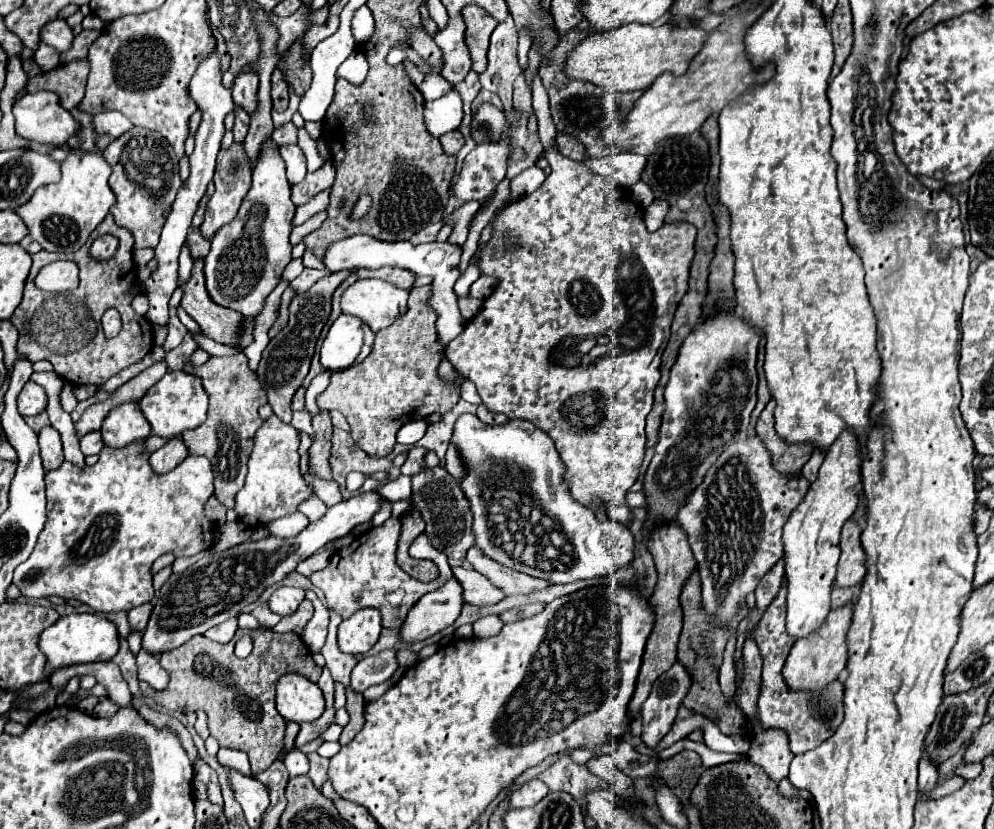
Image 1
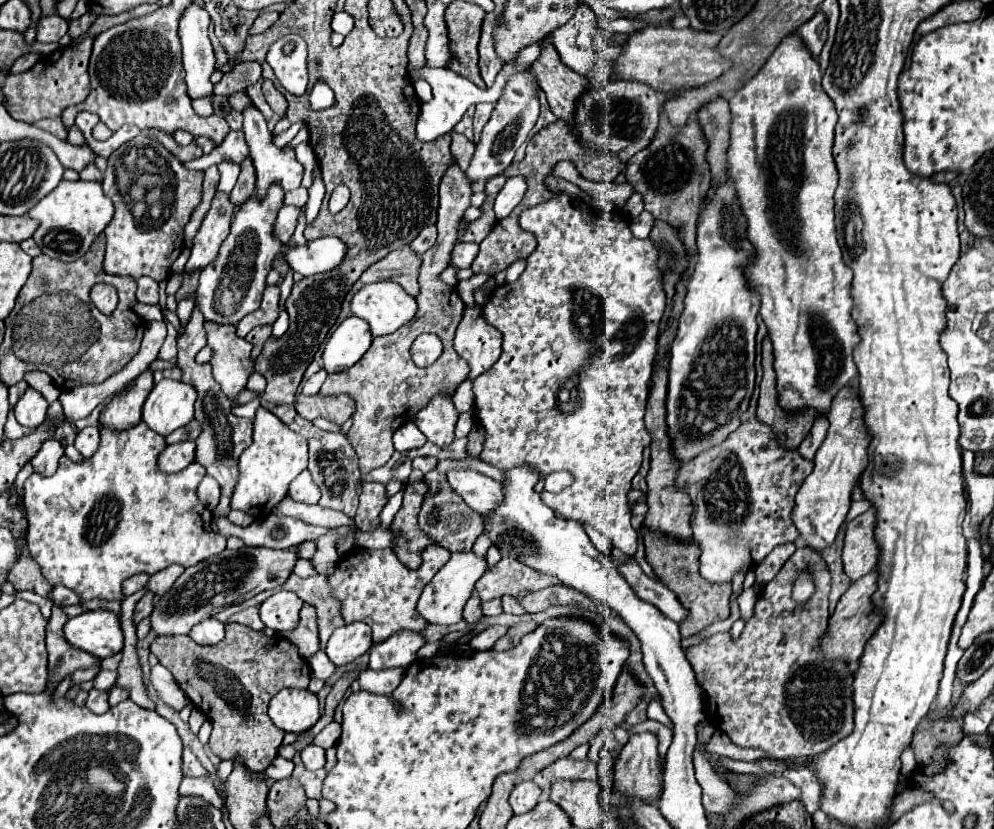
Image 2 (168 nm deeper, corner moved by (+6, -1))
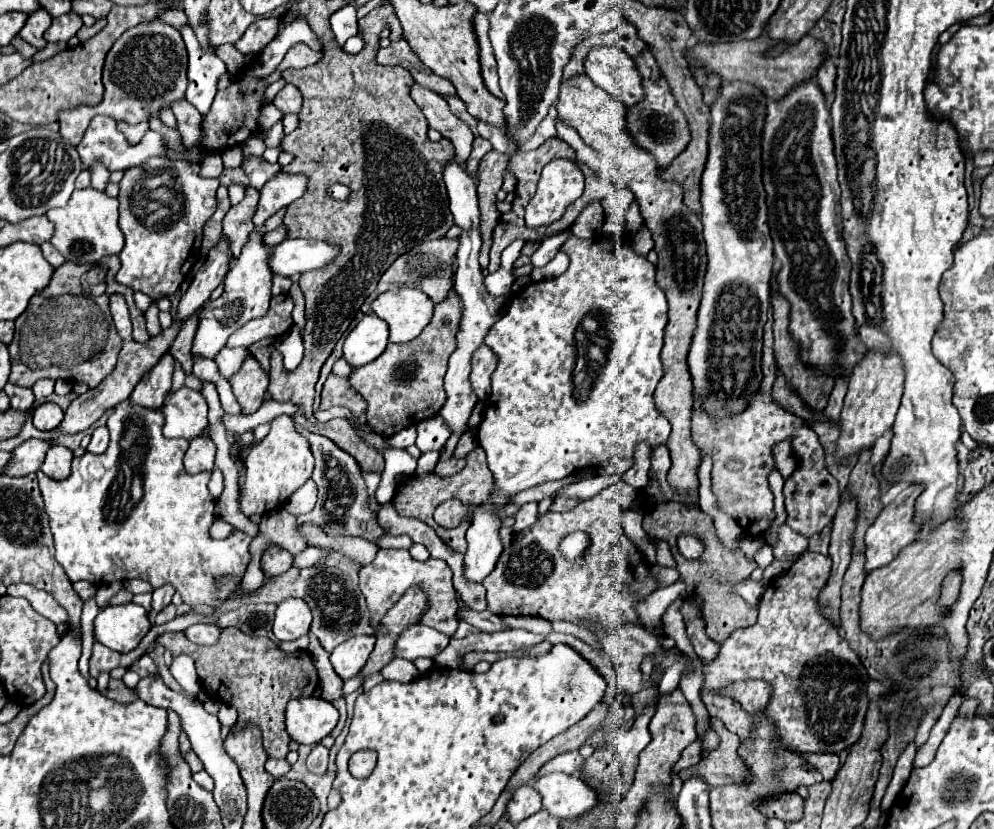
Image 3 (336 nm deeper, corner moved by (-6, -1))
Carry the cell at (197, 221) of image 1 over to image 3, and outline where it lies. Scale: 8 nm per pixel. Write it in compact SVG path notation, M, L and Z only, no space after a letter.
M234 168L234 170L224 170L220 176L220 184L222 186L230 186L230 184L244 184L244 188L248 188L248 178L242 172L242 168Z

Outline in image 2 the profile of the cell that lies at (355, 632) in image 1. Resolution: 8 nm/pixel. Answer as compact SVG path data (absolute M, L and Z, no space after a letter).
M352 622L334 630L324 652L328 654L332 664L344 666L362 656L364 652L368 652L370 646L372 646L372 630L368 630L368 624Z

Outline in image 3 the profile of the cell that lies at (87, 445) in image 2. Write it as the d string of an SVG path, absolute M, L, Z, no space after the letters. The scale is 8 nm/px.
M100 426L100 428L96 428L96 430L92 432L92 440L90 440L90 444L88 444L88 452L100 454L100 452L104 452L104 450L108 448L108 442L110 442L110 438L108 438L108 428L106 428L106 426Z

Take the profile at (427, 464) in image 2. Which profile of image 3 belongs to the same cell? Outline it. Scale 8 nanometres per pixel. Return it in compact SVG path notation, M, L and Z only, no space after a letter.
M466 430L466 432L462 434L458 446L456 446L454 456L466 456L466 454L472 452L472 448L476 448L476 446L478 446L478 444L476 444L476 434L474 434L472 430Z

